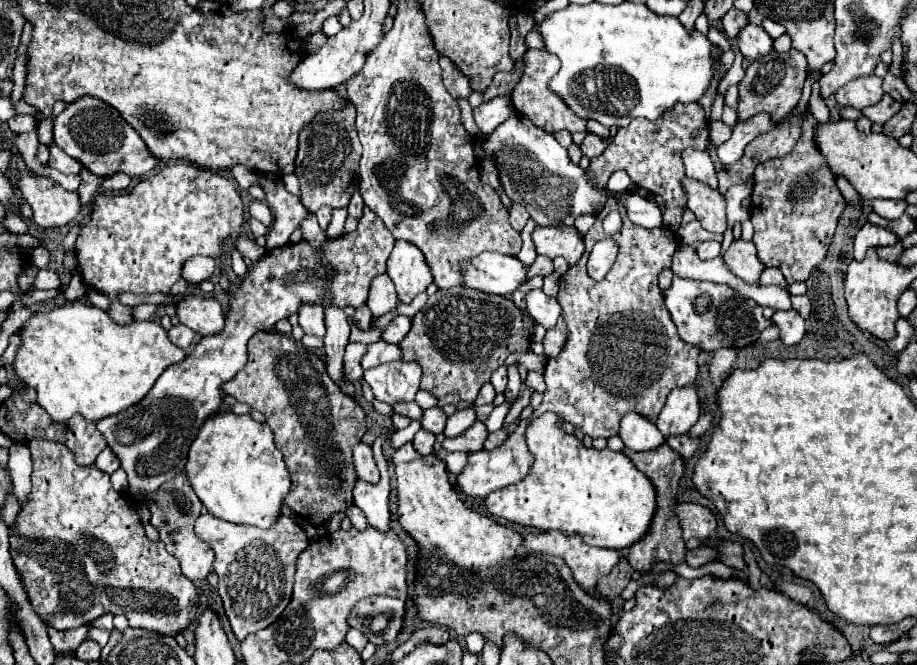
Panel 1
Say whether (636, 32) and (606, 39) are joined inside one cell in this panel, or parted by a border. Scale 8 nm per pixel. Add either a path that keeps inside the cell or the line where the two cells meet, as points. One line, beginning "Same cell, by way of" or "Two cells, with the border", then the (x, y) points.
Same cell, by way of (621, 41)

